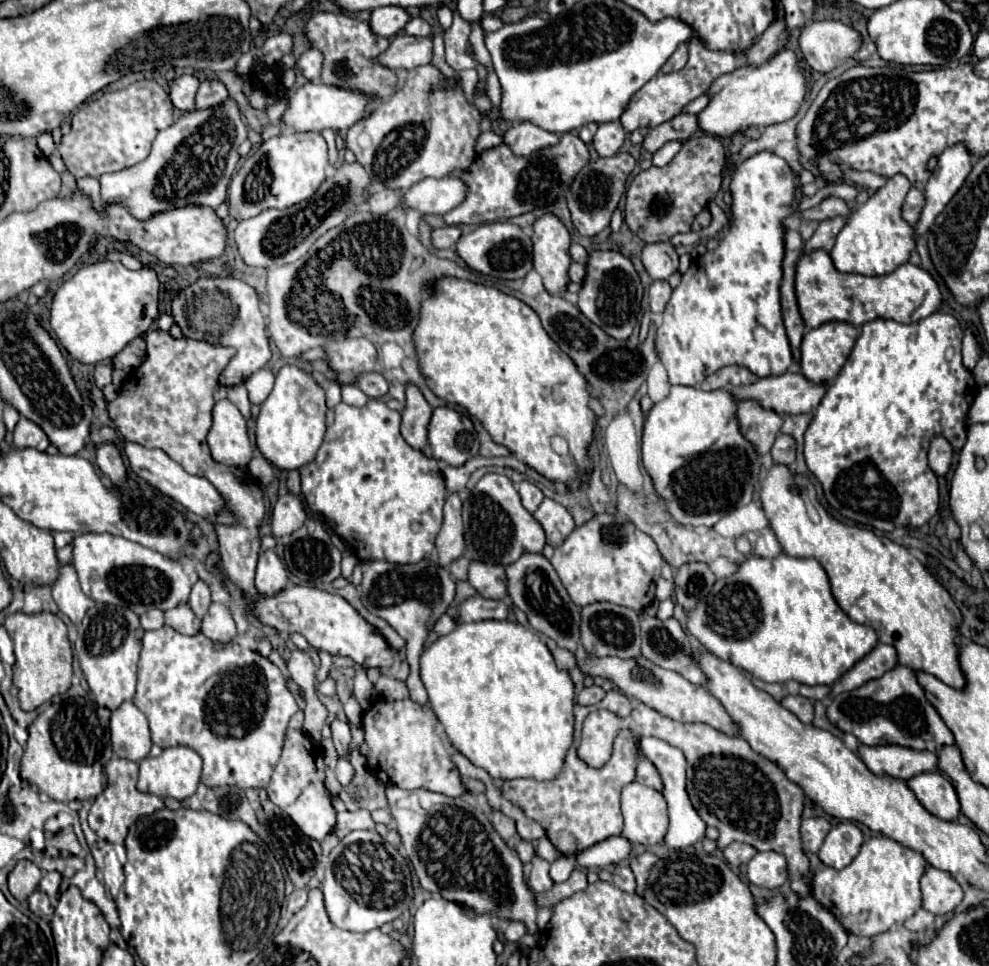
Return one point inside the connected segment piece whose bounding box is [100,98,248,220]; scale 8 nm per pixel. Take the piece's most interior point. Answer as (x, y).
(192, 161)

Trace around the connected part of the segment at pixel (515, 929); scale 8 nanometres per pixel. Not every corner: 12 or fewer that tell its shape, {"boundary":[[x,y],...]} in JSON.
{"boundary":[[510,922],[504,930],[506,942],[516,944],[524,934],[526,926]]}

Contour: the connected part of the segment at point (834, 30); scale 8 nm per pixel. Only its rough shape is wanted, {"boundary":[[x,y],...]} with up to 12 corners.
{"boundary":[[836,20],[800,32],[808,66],[830,72],[860,48],[860,34]]}

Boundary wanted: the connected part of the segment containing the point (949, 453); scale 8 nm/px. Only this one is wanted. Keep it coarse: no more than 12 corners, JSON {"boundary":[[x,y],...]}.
{"boundary":[[942,436],[932,440],[928,462],[936,476],[946,476],[954,450]]}

